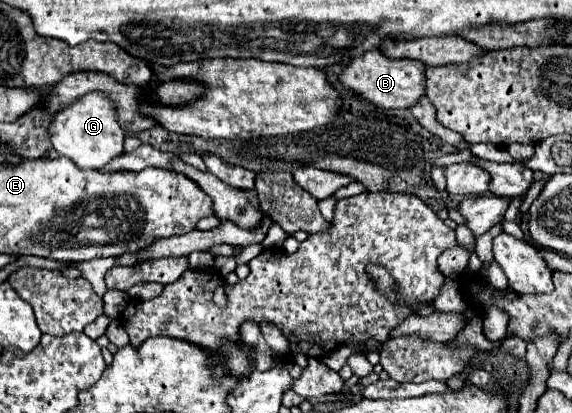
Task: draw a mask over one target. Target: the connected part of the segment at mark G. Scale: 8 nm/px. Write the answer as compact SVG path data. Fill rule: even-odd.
M89 93L87 97L81 97L61 109L53 117L49 133L55 151L61 157L69 157L79 169L85 171L103 169L109 161L113 161L113 157L119 157L125 151L125 131L117 121L117 107L109 101L109 97L105 97L105 93Z

